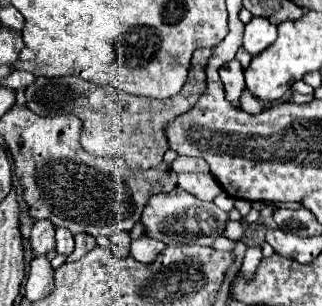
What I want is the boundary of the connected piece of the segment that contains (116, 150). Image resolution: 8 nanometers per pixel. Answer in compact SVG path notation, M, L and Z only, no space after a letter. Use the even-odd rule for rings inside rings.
M211 49L195 51L195 55L191 57L187 83L183 85L183 91L179 91L179 95L171 99L147 99L141 95L129 95L69 75L53 79L39 77L31 87L25 89L27 107L43 117L55 117L65 113L77 115L83 121L81 143L85 151L107 159L121 159L129 167L129 171L145 173L163 163L163 155L169 149L165 127L169 127L169 123L179 115L187 113L187 109L191 109L197 103L199 95L203 95L203 91L207 89L205 65L209 57Z

